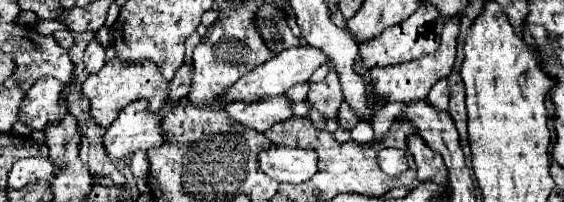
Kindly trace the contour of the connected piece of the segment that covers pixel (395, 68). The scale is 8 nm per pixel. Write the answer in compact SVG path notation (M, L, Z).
M458 17L448 19L446 23L446 31L442 37L442 45L438 47L436 53L420 57L418 61L406 61L406 65L388 65L388 67L378 67L378 69L370 69L370 79L374 83L374 89L378 93L380 99L388 101L388 103L412 103L418 99L424 99L428 95L428 91L434 87L434 83L442 77L448 77L454 65L454 57L456 57L456 37L458 37Z

